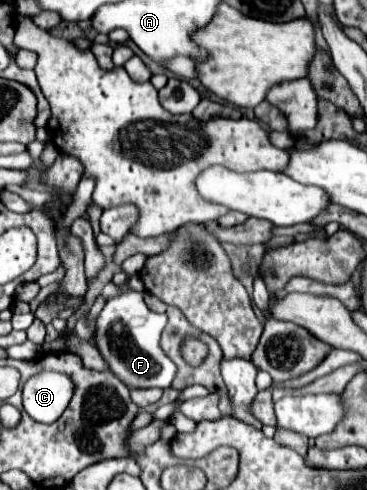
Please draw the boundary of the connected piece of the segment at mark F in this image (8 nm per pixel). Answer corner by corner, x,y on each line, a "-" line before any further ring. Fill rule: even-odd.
124,291
106,301
102,313
96,319
96,347
110,365
110,371
128,387
160,387
172,385
176,365
160,349
160,333
166,325
166,315
158,315
148,309
142,293
-
114,323
122,325
120,333
112,333

